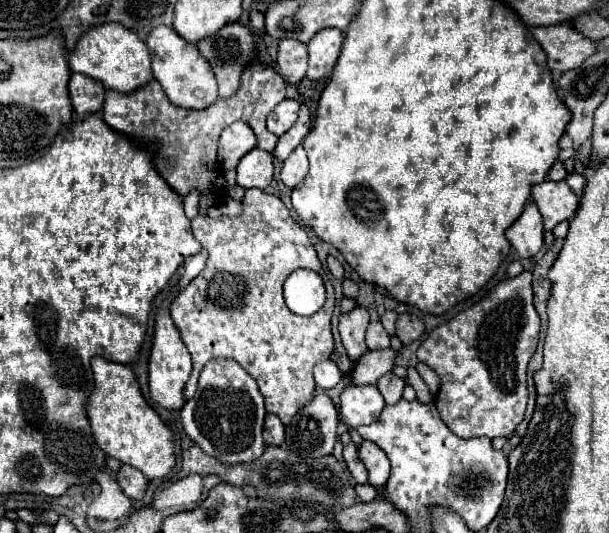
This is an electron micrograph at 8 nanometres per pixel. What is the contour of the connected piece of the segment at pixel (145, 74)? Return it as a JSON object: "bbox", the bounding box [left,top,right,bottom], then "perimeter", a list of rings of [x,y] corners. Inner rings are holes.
{"bbox":[69,23,153,93],"perimeter":[[[105,23],[95,29],[89,29],[73,49],[69,57],[69,67],[75,73],[89,75],[97,81],[101,81],[107,89],[119,91],[119,93],[131,93],[135,87],[141,89],[141,85],[147,85],[153,81],[151,73],[151,53],[147,45],[129,29],[117,23]]]}

